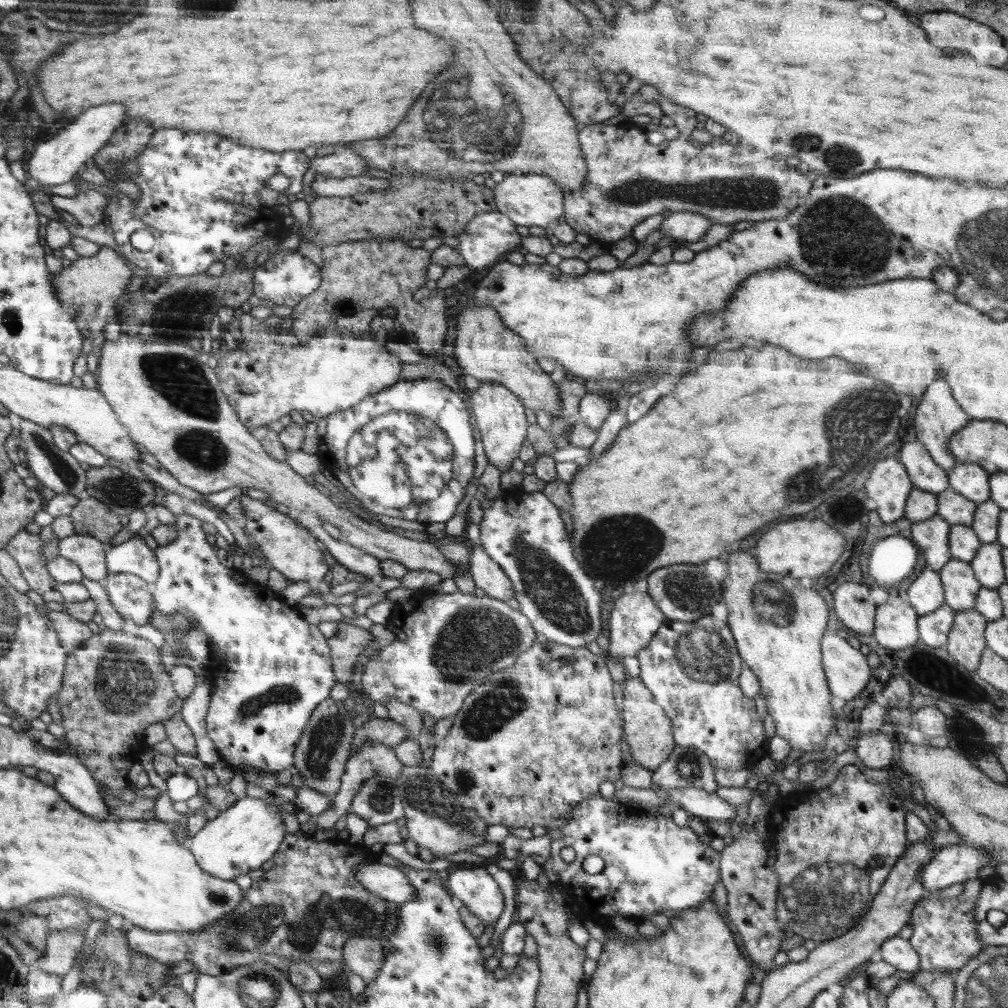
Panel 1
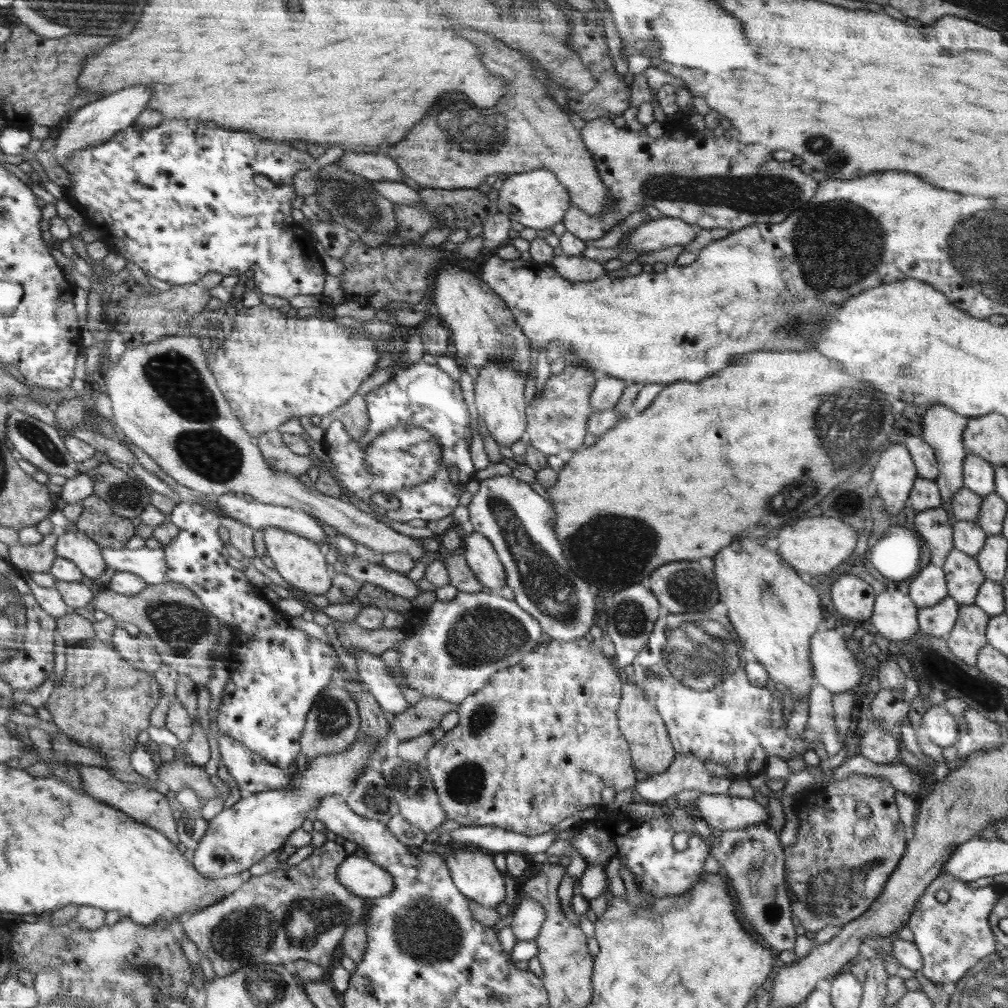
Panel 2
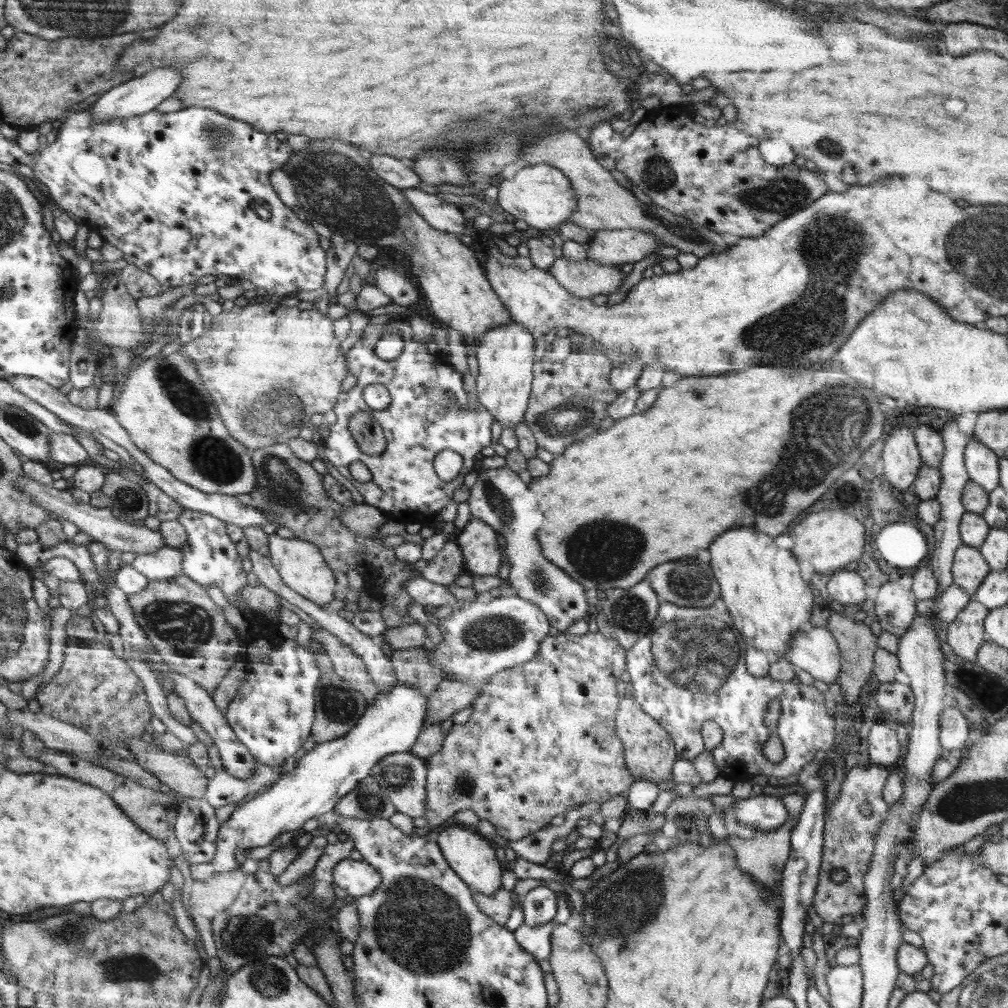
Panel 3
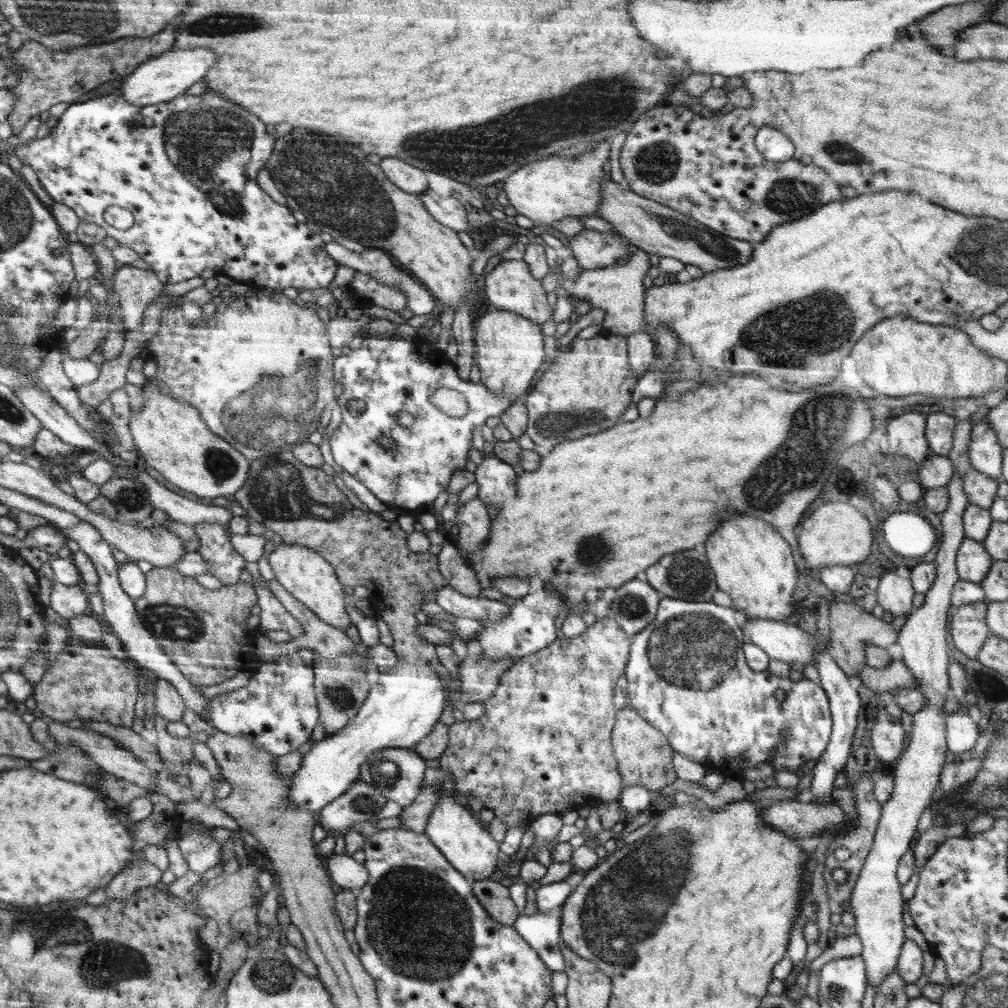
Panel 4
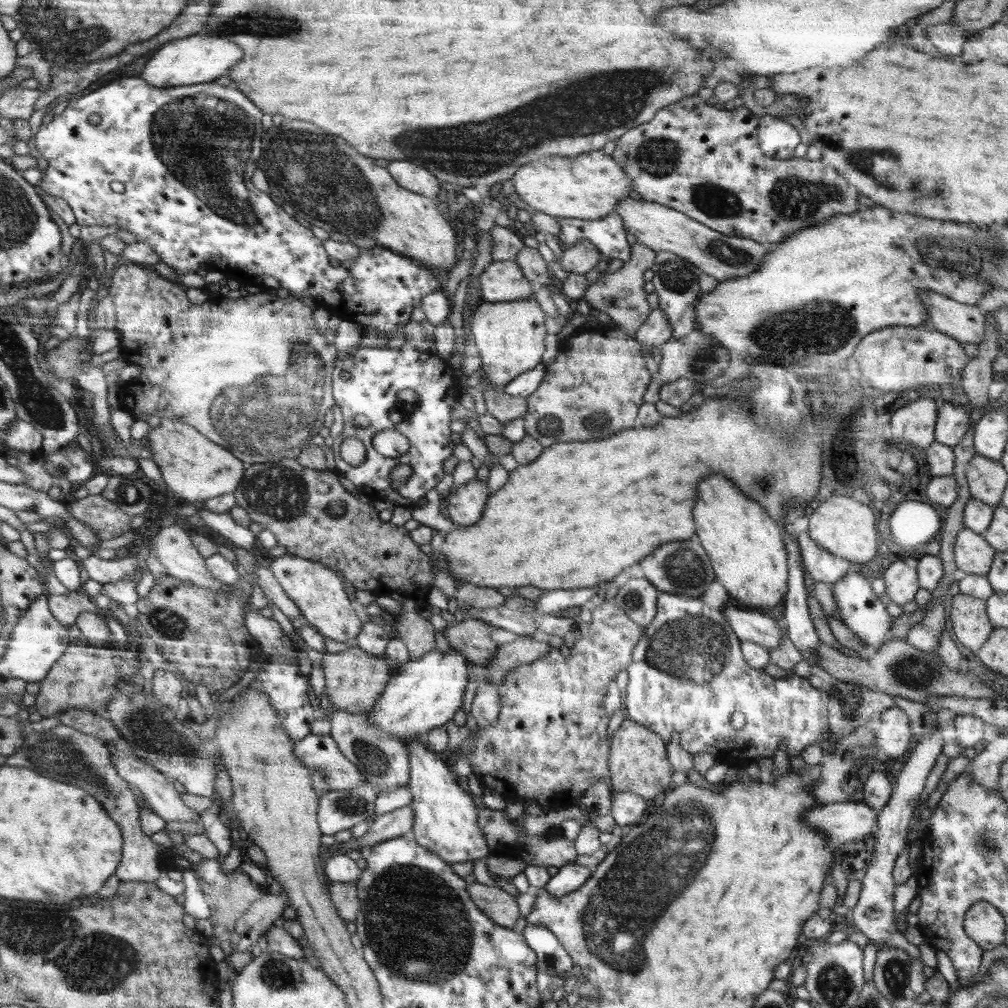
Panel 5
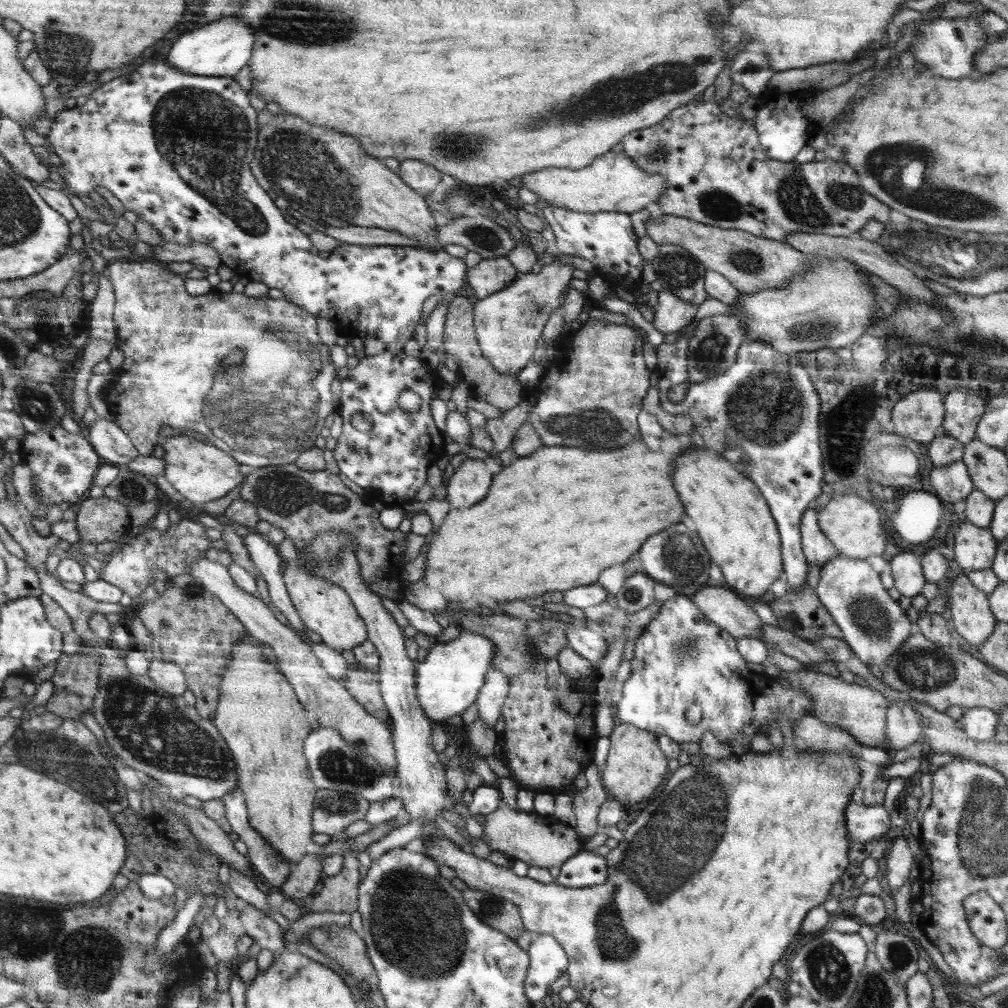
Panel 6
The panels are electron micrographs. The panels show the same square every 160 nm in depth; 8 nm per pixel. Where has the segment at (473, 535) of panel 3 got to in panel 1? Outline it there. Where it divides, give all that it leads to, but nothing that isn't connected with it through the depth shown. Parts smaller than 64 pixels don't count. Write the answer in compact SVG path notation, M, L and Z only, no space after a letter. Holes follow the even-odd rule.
M471 545L469 571L475 586L482 588L488 596L498 600L509 600L516 594L513 581L505 569L495 561L480 545Z

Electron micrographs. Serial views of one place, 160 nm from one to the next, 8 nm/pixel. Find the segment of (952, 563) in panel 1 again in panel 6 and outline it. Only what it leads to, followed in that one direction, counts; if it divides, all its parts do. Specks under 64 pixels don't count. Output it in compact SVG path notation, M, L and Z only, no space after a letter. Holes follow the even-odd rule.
M962 522L955 532L954 560L965 573L990 569L995 559L997 543L988 527Z

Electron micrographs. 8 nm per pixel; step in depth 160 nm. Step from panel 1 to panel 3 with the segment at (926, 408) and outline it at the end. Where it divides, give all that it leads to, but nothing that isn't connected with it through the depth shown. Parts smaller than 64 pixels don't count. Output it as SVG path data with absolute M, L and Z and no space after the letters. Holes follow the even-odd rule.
M966 413L963 416L954 416L950 422L947 422L942 429L938 430L942 435L942 444L944 444L944 453L942 461L940 461L939 471L942 477L942 482L936 495L936 499L941 504L940 520L934 524L934 552L932 554L929 565L933 570L934 576L937 577L938 588L937 595L934 595L934 600L938 600L944 591L953 585L954 579L951 573L954 555L956 549L963 544L959 527L963 514L967 511L962 504L962 493L964 486L969 481L969 474L965 466L964 452L973 436L973 428L975 425L975 414Z

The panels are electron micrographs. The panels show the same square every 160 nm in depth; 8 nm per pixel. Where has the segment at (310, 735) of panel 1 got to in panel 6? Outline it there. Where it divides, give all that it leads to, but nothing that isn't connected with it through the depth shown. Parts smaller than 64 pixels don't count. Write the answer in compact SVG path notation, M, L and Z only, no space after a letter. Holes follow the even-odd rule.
M355 662L347 666L347 675L342 684L375 717L383 722L390 718L388 706L380 693L380 676L377 673L370 673Z

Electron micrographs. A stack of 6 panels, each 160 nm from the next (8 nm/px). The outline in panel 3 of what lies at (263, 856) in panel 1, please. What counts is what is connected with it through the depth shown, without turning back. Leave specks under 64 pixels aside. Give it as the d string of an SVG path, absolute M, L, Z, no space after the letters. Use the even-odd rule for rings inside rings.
M398 680L389 693L378 693L373 705L366 708L360 722L348 734L328 743L316 743L293 770L284 773L267 792L248 797L240 808L234 809L230 818L219 826L217 851L212 863L192 865L192 880L203 881L215 874L236 870L240 862L234 862L234 854L242 852L242 858L246 858L251 848L266 846L282 832L298 830L310 818L333 810L362 779L370 776L379 760L413 747L424 730L428 708L428 697L418 687Z

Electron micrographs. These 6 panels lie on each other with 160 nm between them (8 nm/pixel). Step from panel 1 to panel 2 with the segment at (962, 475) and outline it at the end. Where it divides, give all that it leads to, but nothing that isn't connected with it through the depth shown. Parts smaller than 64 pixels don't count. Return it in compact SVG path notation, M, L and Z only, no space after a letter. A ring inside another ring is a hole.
M967 454L963 463L963 486L985 497L994 493L994 465L986 460Z

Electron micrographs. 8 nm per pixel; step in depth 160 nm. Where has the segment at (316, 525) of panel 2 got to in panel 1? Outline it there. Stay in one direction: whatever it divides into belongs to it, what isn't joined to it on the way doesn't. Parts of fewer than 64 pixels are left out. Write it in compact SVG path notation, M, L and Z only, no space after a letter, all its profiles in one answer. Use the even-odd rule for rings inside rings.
M312 526L310 532L314 533L314 536L326 545L336 562L342 564L344 568L358 574L364 574L368 580L371 580L374 576L382 575L379 558L352 546L350 543L338 541L321 526Z

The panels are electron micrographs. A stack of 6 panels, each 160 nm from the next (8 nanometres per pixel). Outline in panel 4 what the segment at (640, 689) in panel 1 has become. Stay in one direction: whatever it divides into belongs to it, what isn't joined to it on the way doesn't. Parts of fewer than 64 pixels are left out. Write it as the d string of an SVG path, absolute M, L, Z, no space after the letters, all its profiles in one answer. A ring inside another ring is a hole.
M629 706L619 710L618 728L613 728L613 731L613 752L618 752L618 760L622 760L622 776L626 776L626 787L640 785L655 792L676 780L672 768L672 756L676 750L672 750L668 739L640 713Z

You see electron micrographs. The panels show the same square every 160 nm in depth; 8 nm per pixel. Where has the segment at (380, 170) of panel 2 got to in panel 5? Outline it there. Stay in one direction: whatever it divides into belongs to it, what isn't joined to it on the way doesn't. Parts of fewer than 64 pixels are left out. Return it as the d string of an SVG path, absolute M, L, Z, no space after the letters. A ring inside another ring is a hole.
M396 159L388 164L389 173L394 181L402 188L417 192L422 196L429 196L434 199L440 192L440 182L426 168L416 166L412 162Z

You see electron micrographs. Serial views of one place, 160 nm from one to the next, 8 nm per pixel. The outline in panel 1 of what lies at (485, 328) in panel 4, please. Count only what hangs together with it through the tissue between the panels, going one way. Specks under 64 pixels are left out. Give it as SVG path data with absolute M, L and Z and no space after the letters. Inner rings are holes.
M482 381L480 387L468 391L468 395L488 464L498 467L502 473L512 470L512 462L519 458L526 442L528 422L524 416L525 406L508 388L492 382Z

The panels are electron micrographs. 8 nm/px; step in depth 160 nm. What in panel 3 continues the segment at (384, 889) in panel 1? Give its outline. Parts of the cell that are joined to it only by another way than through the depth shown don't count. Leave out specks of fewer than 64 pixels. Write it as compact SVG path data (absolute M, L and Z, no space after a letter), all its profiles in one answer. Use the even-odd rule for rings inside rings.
M347 859L340 862L333 872L336 888L355 899L364 898L382 884L382 877L364 860Z

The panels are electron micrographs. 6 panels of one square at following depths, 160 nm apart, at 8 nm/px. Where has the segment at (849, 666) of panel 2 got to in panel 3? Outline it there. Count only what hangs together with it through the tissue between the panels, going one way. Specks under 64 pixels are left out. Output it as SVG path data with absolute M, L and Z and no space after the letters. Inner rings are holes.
M809 627L793 636L785 656L798 670L810 673L826 684L838 682L840 651L827 627Z

